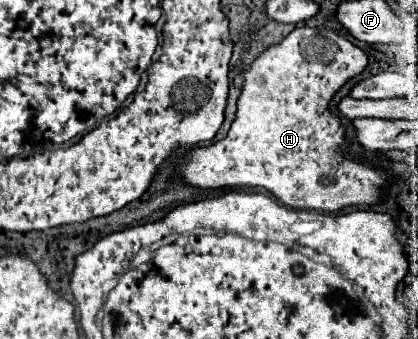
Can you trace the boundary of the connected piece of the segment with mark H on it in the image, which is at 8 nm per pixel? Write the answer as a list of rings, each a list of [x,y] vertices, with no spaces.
[[[294,28],[282,42],[264,50],[244,74],[242,96],[238,98],[236,120],[224,140],[210,144],[206,148],[196,148],[186,156],[186,162],[178,162],[182,180],[200,188],[220,188],[220,186],[260,186],[272,192],[277,200],[296,210],[318,210],[333,213],[344,206],[354,204],[374,204],[380,200],[380,188],[388,184],[390,176],[370,168],[360,161],[346,158],[344,130],[340,120],[328,112],[328,102],[334,92],[354,74],[360,72],[356,56],[364,52],[338,36],[336,32],[320,32],[316,28]]]

